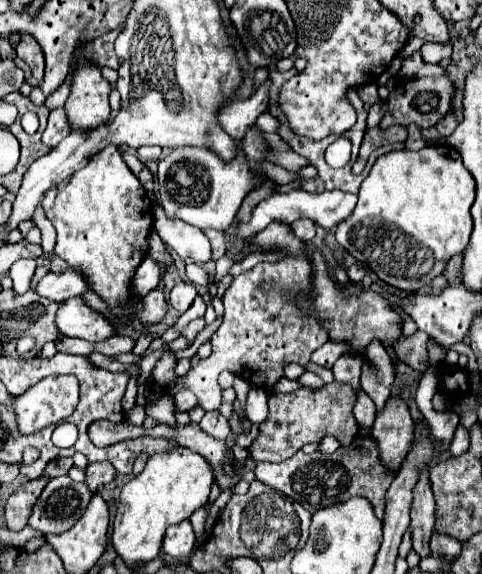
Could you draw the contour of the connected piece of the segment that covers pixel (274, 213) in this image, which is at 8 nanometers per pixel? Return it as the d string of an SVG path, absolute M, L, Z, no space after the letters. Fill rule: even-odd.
M303 189L299 191L291 191L287 195L283 193L277 193L277 195L271 195L269 199L261 201L255 211L253 211L253 219L249 223L233 223L229 227L229 233L239 237L239 239L247 239L259 231L263 231L271 221L281 221L281 223L293 223L295 219L301 219L301 217L307 217L311 219L313 223L321 225L323 229L333 229L335 225L339 225L339 221L345 221L353 209L355 209L355 203L357 203L357 195L351 195L351 193L345 193L345 191L323 191L323 193L307 193Z

